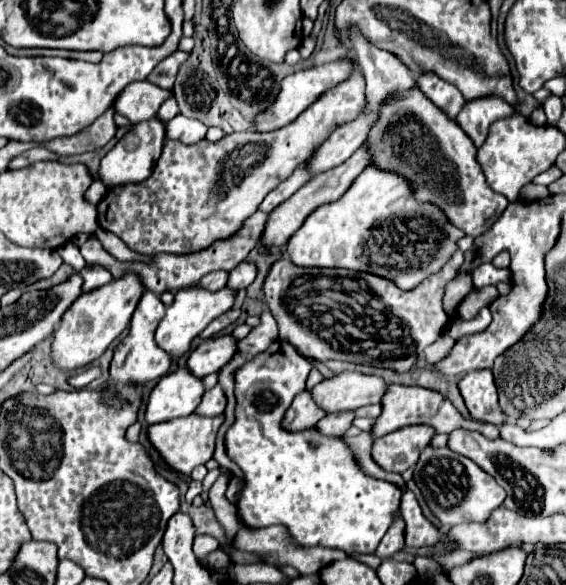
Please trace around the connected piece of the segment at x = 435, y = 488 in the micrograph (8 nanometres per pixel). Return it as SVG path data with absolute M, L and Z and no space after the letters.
M449 447L423 449L415 465L413 479L417 481L417 487L421 489L429 509L445 527L453 527L457 523L469 523L469 521L483 523L489 519L493 509L501 507L505 499L503 487L499 487L491 475L479 469L471 459L453 453Z

